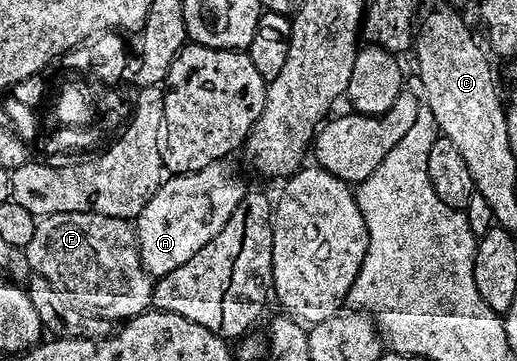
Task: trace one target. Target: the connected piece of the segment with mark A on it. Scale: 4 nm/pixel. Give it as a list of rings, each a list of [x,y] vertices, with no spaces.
[[[215,163],[204,167],[195,173],[179,173],[170,175],[163,180],[162,186],[148,199],[148,203],[136,218],[136,232],[138,235],[138,254],[142,266],[150,272],[150,276],[157,279],[168,275],[168,271],[176,271],[180,263],[188,263],[204,243],[208,243],[228,223],[232,211],[242,202],[248,192],[248,186],[234,174],[230,163]]]

